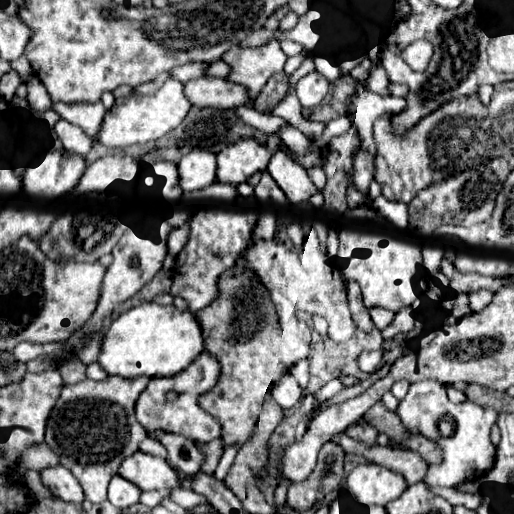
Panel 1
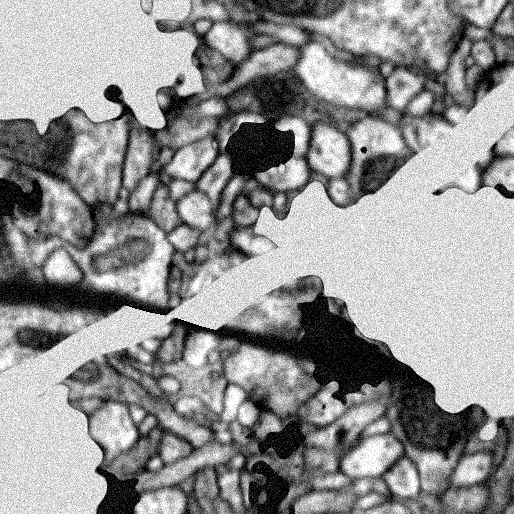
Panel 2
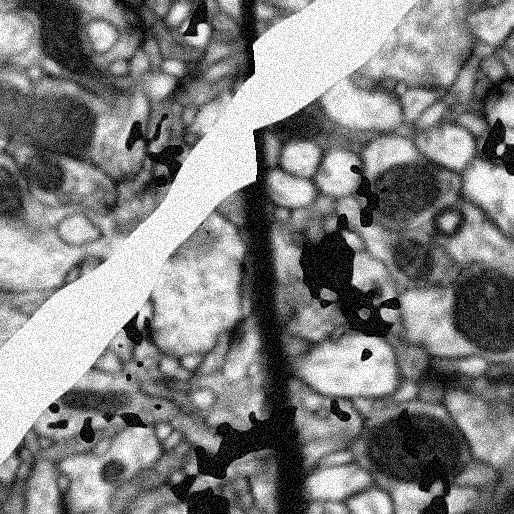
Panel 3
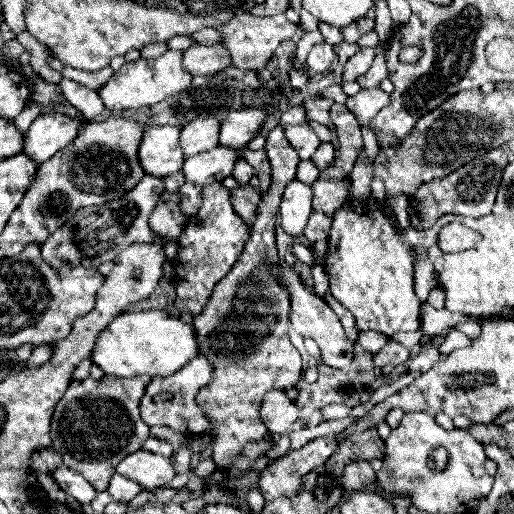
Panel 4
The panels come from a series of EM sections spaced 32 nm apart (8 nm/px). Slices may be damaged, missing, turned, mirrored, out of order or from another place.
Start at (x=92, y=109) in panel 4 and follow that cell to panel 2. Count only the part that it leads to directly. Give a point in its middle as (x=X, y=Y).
(x=421, y=103)

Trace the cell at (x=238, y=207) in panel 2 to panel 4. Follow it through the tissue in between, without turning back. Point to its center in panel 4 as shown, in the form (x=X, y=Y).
(x=245, y=201)

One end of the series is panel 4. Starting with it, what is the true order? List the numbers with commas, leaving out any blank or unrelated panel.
4, 1, 3, 2

